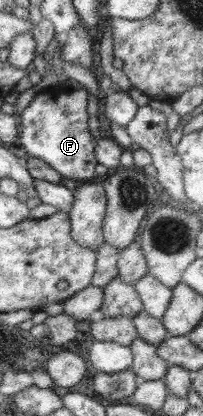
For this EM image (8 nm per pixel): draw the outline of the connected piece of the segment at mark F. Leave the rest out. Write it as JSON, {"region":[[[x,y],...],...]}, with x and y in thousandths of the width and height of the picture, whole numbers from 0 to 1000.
{"region":[[[266,207],[261,216],[182,224],[99,272],[99,353],[138,375],[202,382],[305,425],[350,433],[448,433],[473,423],[478,387],[463,346],[429,303],[429,221],[419,214],[325,216]]]}

